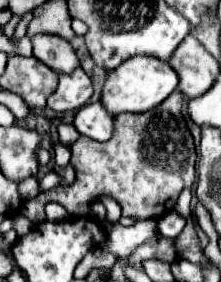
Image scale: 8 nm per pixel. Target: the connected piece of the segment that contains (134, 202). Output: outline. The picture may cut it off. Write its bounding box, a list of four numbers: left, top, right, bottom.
[20,90,196,224]

